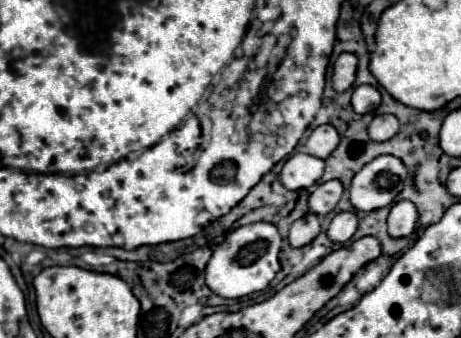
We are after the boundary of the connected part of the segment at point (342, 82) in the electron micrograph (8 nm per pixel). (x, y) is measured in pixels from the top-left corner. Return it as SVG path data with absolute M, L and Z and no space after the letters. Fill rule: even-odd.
M344 52L338 56L338 60L334 62L334 76L332 76L332 88L336 92L344 92L354 84L356 64L358 64L358 58L350 52Z

